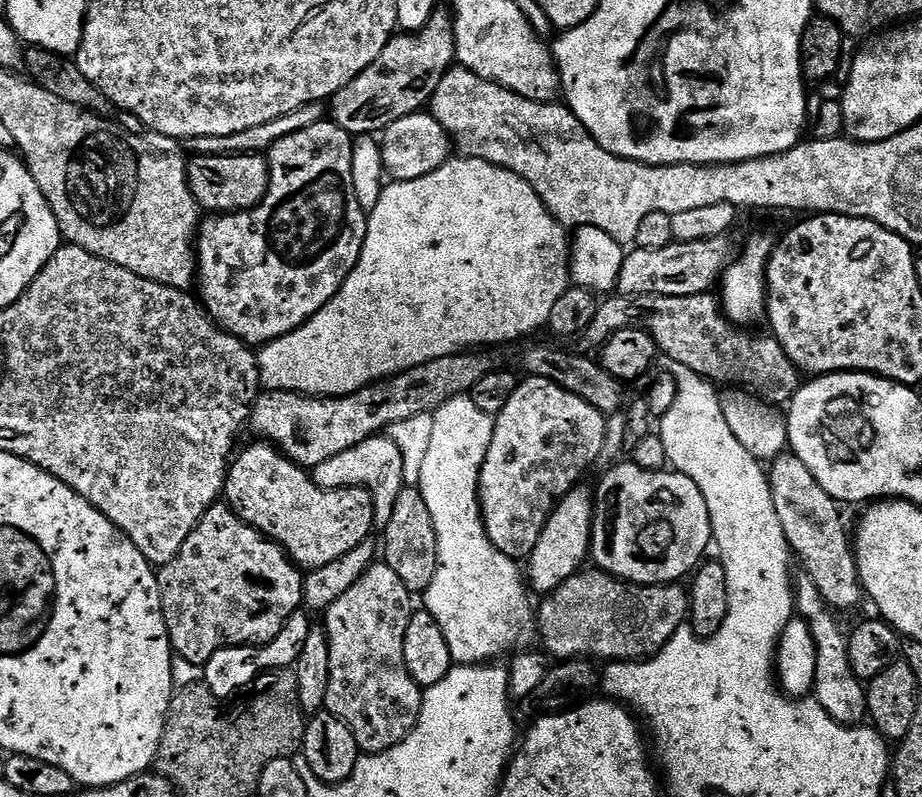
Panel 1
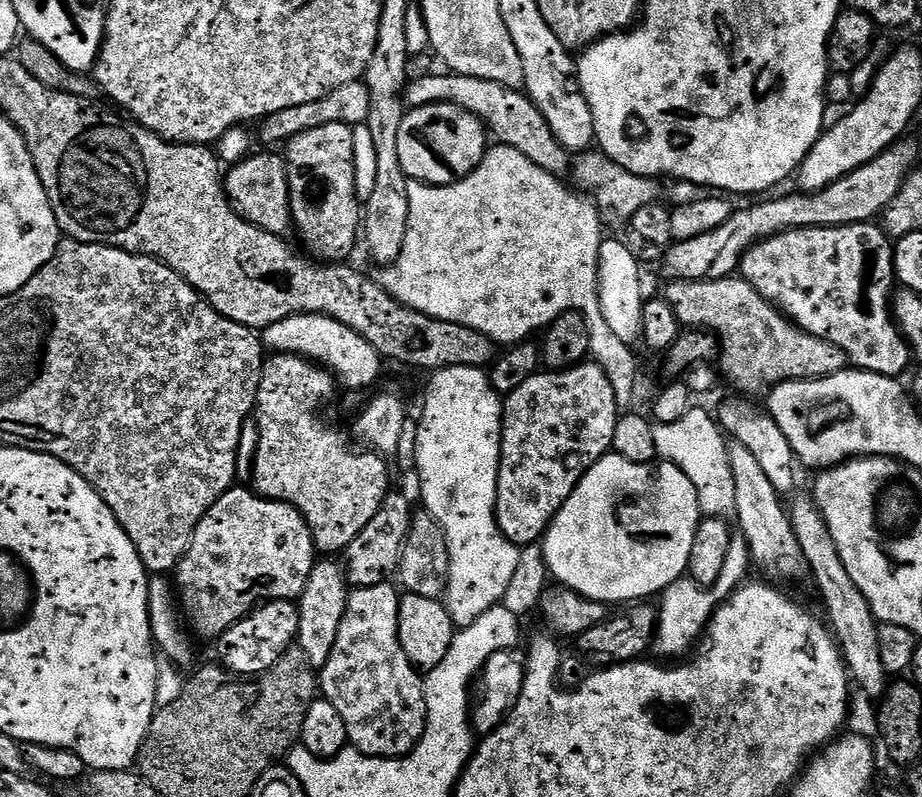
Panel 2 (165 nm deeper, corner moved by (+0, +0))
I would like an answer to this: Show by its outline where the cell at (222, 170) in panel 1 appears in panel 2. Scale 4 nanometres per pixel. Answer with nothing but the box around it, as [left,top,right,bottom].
[224,150,292,237]

